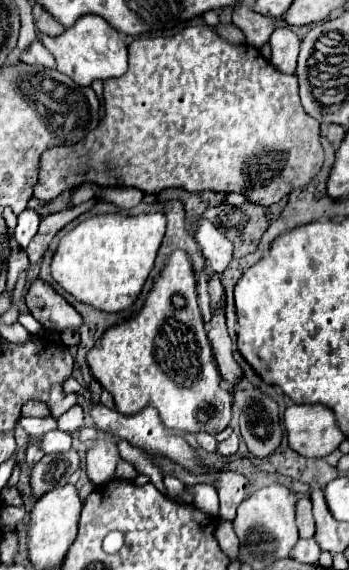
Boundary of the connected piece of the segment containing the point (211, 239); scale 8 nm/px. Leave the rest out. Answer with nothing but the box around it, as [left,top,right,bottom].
[193,217,233,273]

